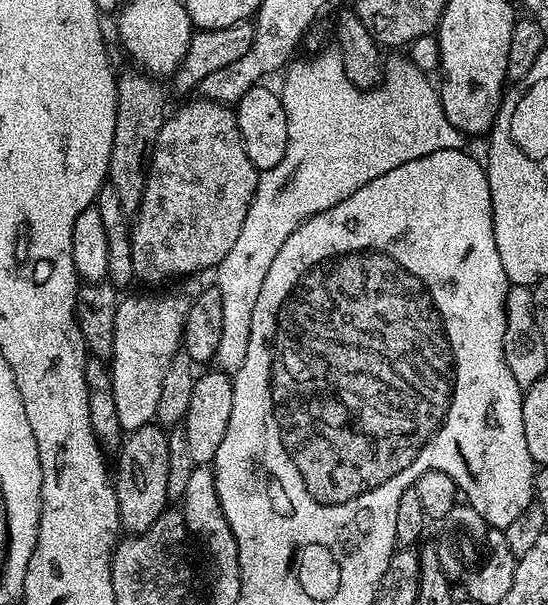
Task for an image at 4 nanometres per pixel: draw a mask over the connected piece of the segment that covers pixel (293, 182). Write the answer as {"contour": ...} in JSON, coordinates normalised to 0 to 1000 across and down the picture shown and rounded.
{"contour":[[[619,84],[584,86],[571,99],[546,99],[542,98],[524,114],[524,119],[527,119],[526,127],[518,132],[518,147],[509,147],[507,152],[518,177],[522,221],[526,223],[524,231],[518,235],[518,253],[507,260],[498,278],[473,286],[467,312],[464,314],[464,327],[449,347],[449,367],[442,367],[442,380],[434,380],[434,395],[427,398],[427,407],[420,407],[420,420],[412,420],[412,426],[405,426],[405,433],[392,441],[396,463],[391,473],[405,486],[405,565],[394,580],[391,602],[400,613],[418,618],[432,615],[442,605],[442,598],[449,598],[449,572],[456,572],[456,532],[464,526],[464,499],[471,499],[471,486],[478,486],[478,466],[485,466],[485,453],[493,448],[493,438],[507,421],[507,413],[515,413],[515,400],[522,400],[522,393],[529,393],[529,387],[536,387],[536,380],[544,380],[544,374],[551,367],[558,367],[573,354],[602,347],[602,340],[617,340],[617,334],[639,327],[646,321],[646,314],[661,314],[661,307],[668,307],[668,301],[682,301],[682,294],[693,293],[695,288],[706,288],[710,281],[721,281],[724,274],[741,274],[741,268],[755,268],[755,261],[777,261],[777,255],[792,255],[792,248],[845,246],[849,243],[847,236],[850,236],[847,220],[838,218],[828,208],[821,208],[821,202],[814,195],[814,182],[803,167],[797,140],[794,137],[788,140],[781,134],[786,132],[783,121],[763,116],[763,109],[755,109],[752,101],[743,96],[732,96],[732,99],[710,98],[701,114],[697,137],[677,149],[648,145],[637,136],[631,129],[631,116],[624,109],[624,96]]]}

